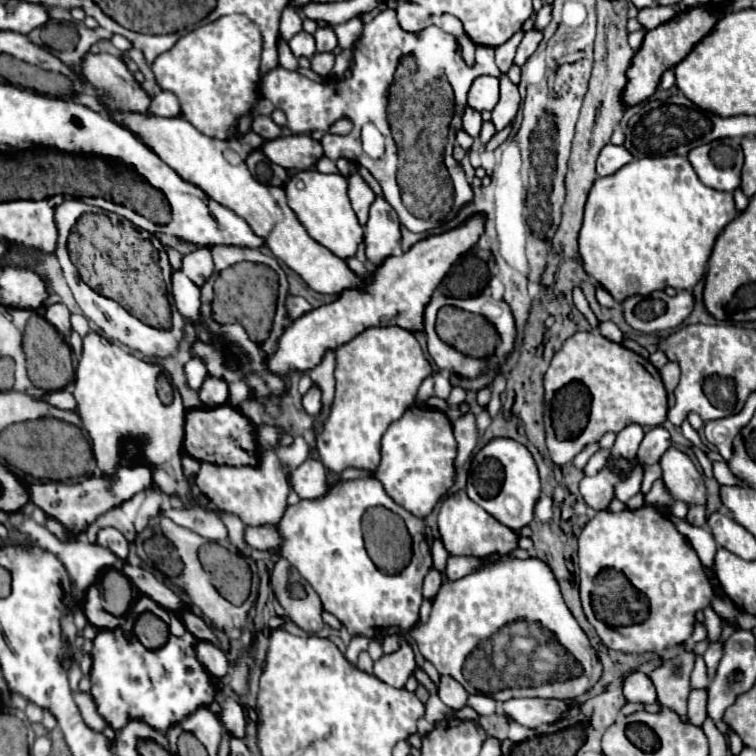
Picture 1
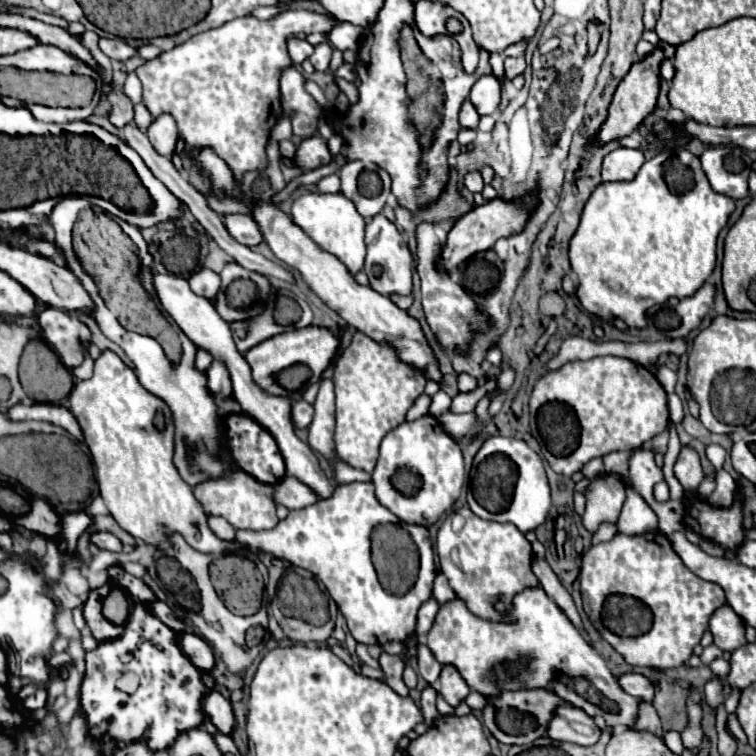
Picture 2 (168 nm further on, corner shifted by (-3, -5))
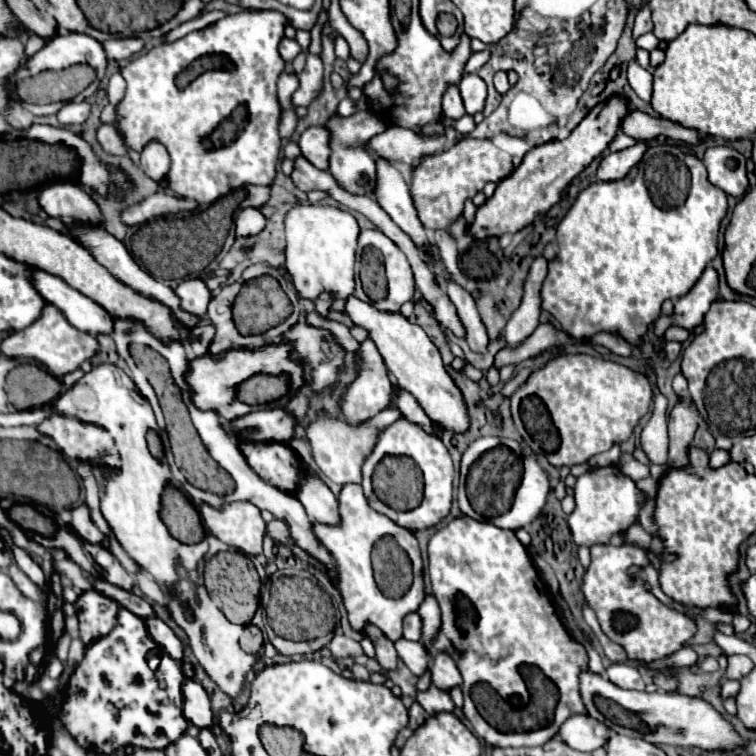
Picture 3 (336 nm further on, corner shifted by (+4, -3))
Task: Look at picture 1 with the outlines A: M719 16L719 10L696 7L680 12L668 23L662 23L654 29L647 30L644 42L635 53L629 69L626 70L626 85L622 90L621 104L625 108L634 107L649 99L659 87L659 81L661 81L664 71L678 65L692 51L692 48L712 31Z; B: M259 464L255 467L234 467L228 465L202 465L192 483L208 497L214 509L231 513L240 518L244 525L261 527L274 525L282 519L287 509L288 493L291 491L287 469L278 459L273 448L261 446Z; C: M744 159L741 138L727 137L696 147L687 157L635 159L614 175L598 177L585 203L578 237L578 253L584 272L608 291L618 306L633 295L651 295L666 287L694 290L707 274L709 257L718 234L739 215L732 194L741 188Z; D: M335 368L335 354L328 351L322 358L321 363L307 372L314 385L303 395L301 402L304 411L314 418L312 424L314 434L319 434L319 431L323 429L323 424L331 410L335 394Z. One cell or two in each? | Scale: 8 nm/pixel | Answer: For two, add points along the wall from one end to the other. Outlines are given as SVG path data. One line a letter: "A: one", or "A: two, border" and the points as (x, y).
A: one
B: one
C: two, border (687, 157), (697, 176), (707, 186), (717, 190), (732, 192)
D: two, border (313, 386), (320, 391), (321, 402), (319, 413), (315, 418)

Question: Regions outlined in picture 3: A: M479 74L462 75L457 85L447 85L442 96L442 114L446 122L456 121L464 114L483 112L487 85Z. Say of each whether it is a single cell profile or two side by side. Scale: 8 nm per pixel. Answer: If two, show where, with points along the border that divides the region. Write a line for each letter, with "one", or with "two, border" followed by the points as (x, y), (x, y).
A: two, border (457, 84), (462, 107), (466, 113)

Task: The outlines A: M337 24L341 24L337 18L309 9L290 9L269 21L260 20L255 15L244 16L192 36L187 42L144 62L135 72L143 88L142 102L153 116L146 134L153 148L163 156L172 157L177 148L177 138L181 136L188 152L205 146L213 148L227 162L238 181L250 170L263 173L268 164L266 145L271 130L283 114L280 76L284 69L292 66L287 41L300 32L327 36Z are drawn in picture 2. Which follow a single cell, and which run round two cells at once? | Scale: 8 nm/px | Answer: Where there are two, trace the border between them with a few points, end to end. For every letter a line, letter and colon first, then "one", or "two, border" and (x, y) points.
A: two, border (153, 117), (163, 112), (170, 113), (180, 135)

